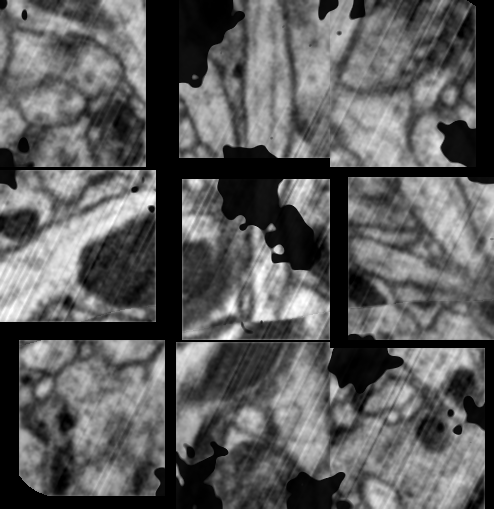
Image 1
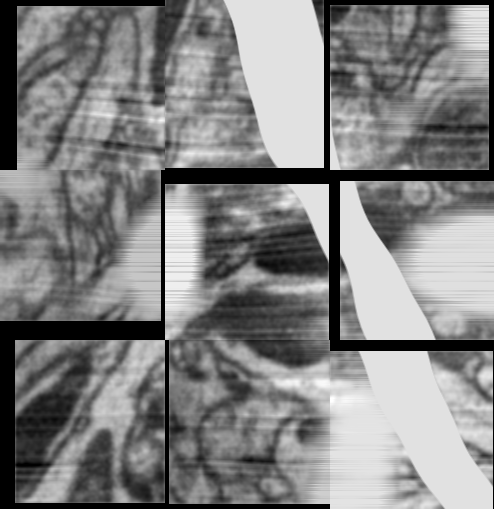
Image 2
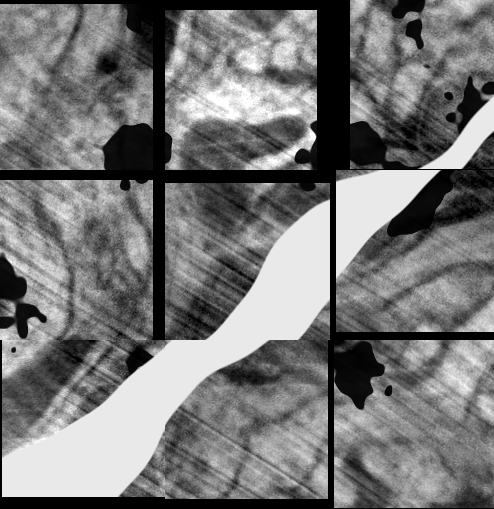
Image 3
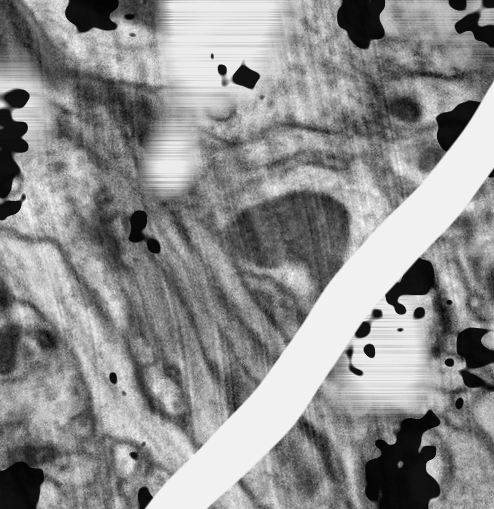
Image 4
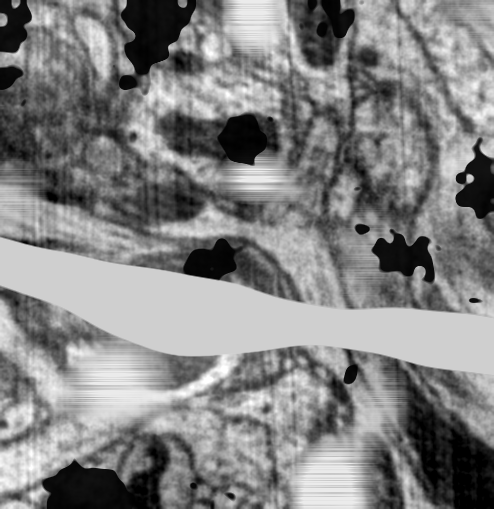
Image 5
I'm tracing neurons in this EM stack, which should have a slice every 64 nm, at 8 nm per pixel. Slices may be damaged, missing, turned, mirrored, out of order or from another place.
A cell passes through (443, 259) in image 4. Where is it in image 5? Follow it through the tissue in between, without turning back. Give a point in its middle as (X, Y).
(216, 48)

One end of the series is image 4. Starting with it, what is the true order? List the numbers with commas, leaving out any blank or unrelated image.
4, 3, 5, 2, 1

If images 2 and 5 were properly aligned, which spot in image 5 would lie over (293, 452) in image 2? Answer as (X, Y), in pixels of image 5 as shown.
(170, 463)

